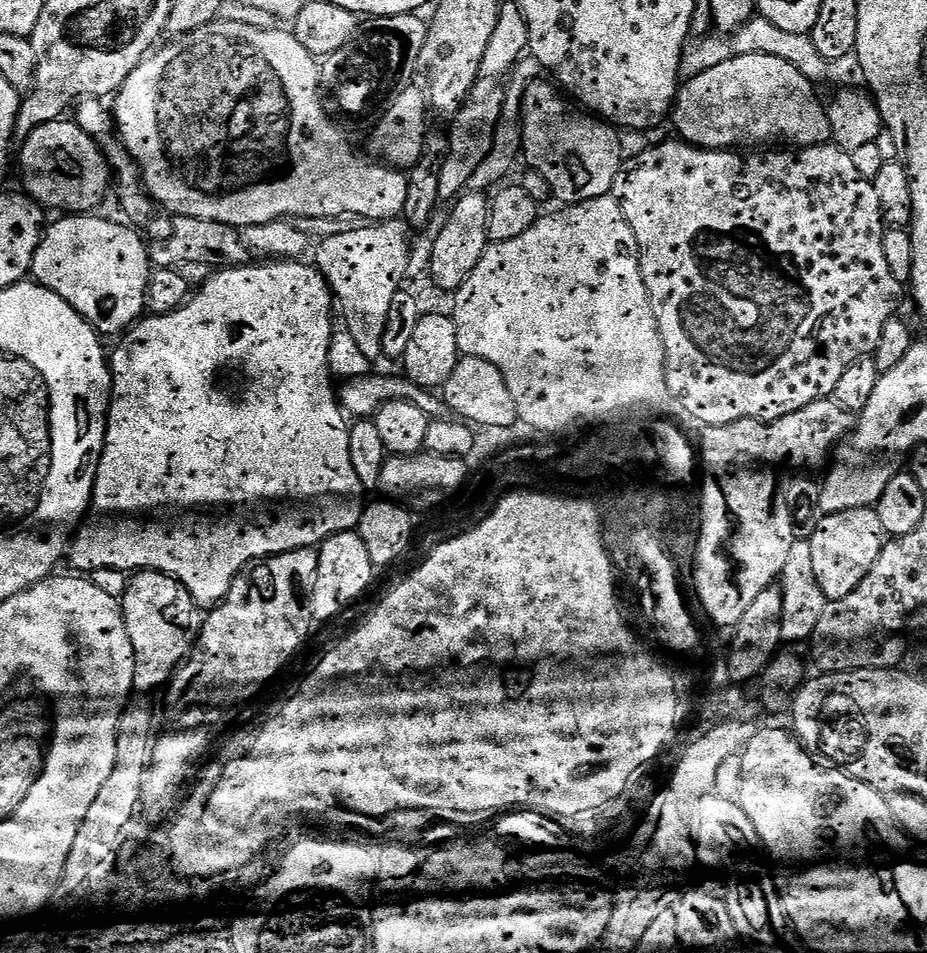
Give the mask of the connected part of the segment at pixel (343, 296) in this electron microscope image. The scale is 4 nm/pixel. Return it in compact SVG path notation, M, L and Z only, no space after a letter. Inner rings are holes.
M445 215L431 216L410 252L414 230L403 217L392 217L385 222L361 224L356 228L340 230L324 239L318 250L317 267L327 270L330 286L337 298L346 322L346 329L354 336L356 344L368 360L380 356L381 340L385 334L390 314L391 299L401 291L403 280L408 274L412 278L426 276L431 271L434 243L445 229Z

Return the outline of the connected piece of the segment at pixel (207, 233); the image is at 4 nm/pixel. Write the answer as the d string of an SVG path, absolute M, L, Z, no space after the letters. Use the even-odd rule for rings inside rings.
M203 215L158 216L151 221L153 224L149 226L148 232L146 231L148 254L157 269L188 266L193 262L212 262L215 256L221 256L224 262L240 262L243 261L240 259L250 252L241 233L222 220L205 218Z

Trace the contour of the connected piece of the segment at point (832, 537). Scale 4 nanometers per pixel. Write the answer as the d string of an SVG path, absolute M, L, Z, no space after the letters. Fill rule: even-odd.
M872 506L829 512L819 518L816 529L810 533L814 572L828 599L841 600L862 582L862 578L866 578L866 574L870 574L874 562L878 562L886 543L882 518Z

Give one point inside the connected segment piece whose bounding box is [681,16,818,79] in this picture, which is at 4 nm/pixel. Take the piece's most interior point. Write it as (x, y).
(759, 35)

